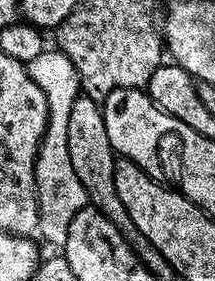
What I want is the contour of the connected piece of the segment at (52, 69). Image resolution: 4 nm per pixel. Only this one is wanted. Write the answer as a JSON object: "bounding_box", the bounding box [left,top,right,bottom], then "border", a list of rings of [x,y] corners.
{"bounding_box":[27,48,88,248],"border":[[[57,48],[43,50],[40,56],[27,63],[27,70],[46,94],[49,106],[49,124],[42,138],[42,147],[38,150],[38,164],[34,170],[38,185],[38,230],[43,243],[51,242],[62,248],[68,240],[68,224],[72,224],[72,216],[76,216],[76,212],[88,204],[84,184],[80,184],[80,176],[76,176],[76,168],[72,168],[72,156],[68,156],[69,115],[81,95],[81,82],[71,58]]]}

